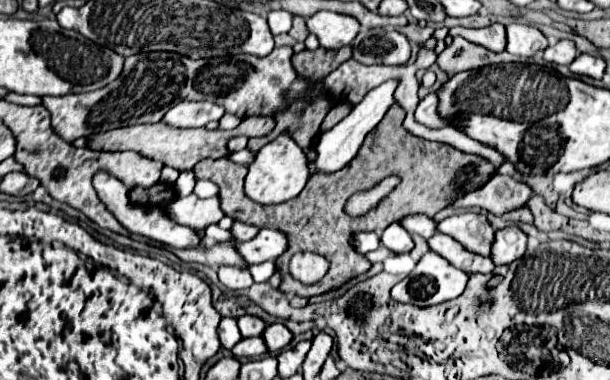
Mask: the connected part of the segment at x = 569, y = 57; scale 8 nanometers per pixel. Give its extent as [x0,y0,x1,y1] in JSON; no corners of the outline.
[544,39,576,65]

